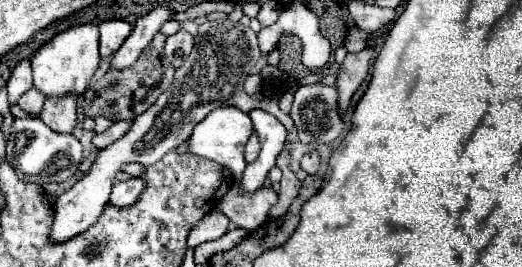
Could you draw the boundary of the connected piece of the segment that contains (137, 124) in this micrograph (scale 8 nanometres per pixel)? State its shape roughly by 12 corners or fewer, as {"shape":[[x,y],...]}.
{"shape":[[200,25],[172,85],[56,199],[52,241],[98,221],[124,165],[158,163],[210,111],[264,109],[242,89],[248,25]]}

